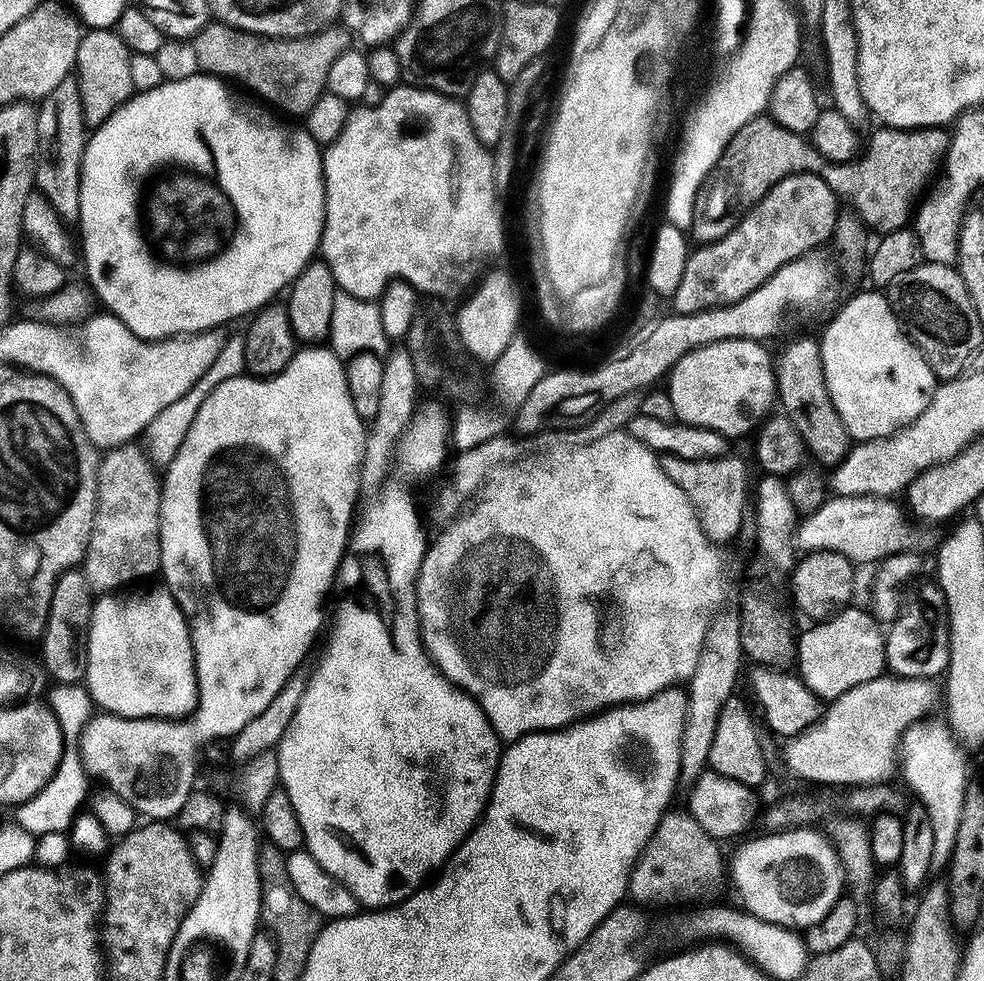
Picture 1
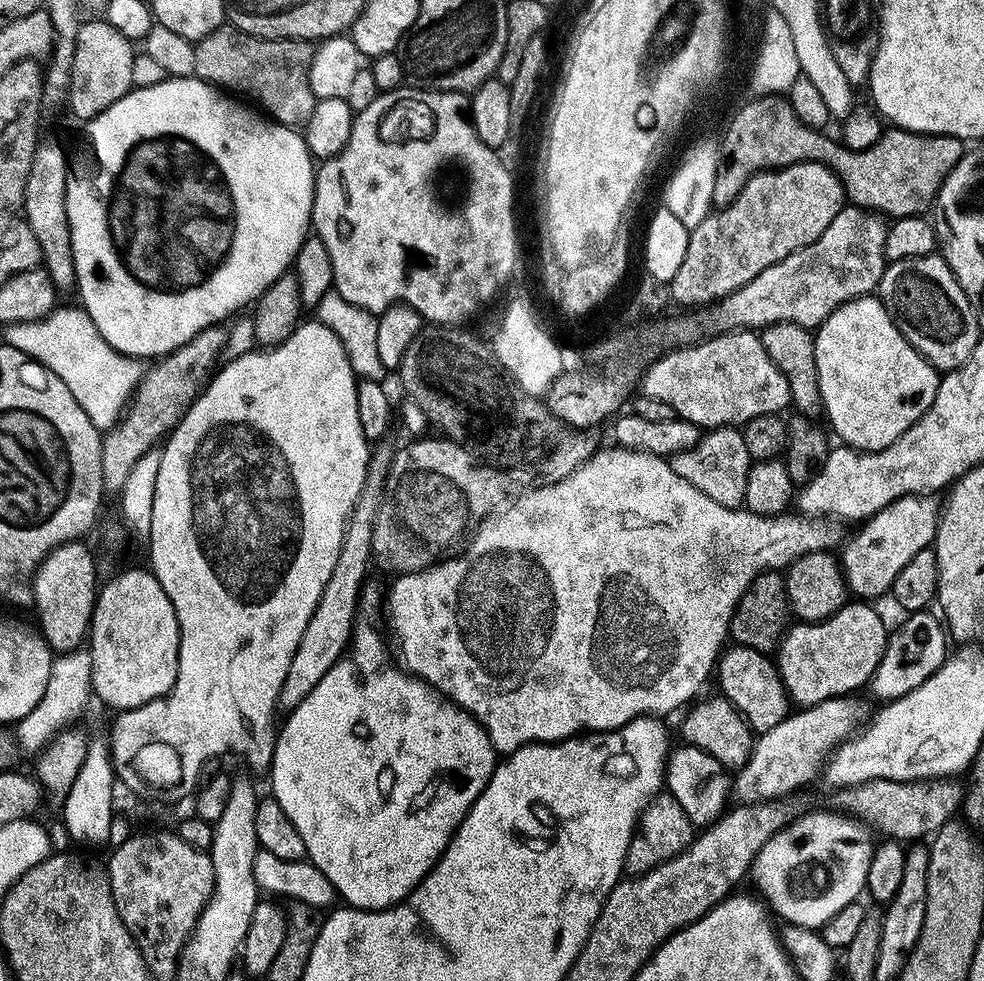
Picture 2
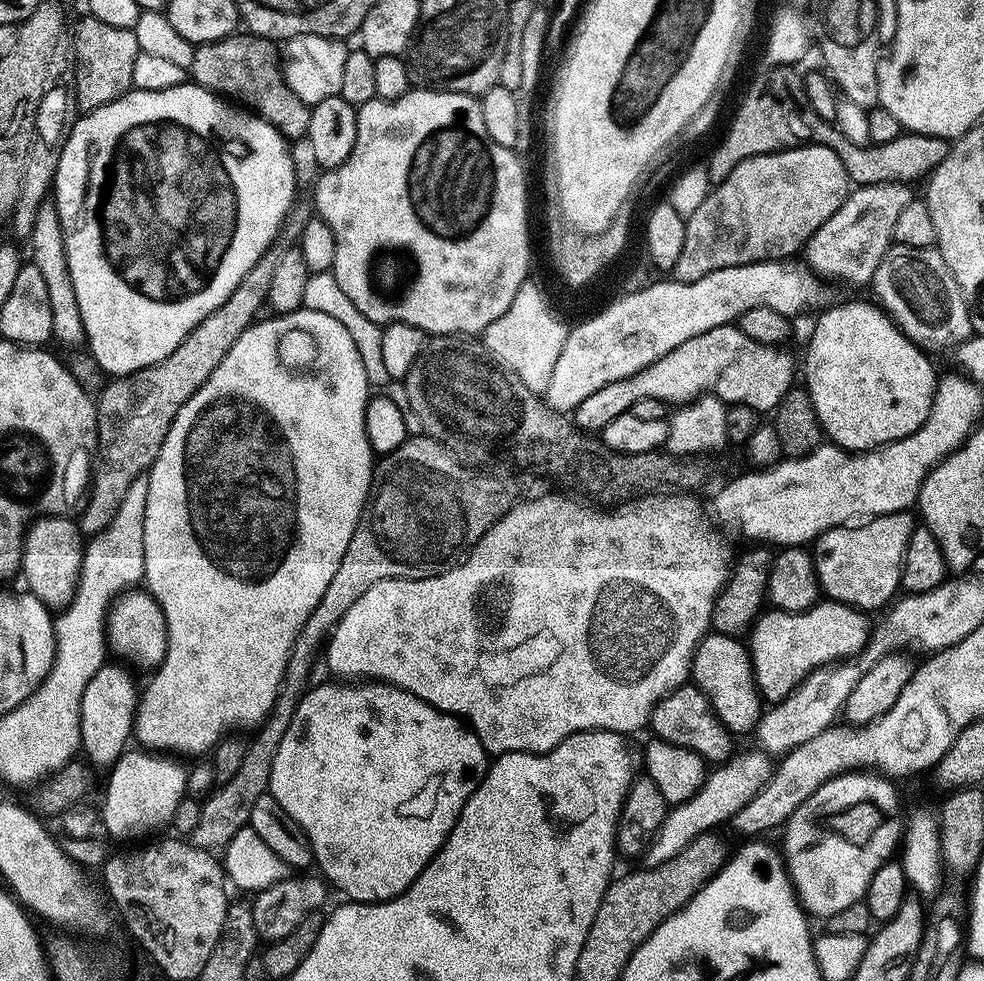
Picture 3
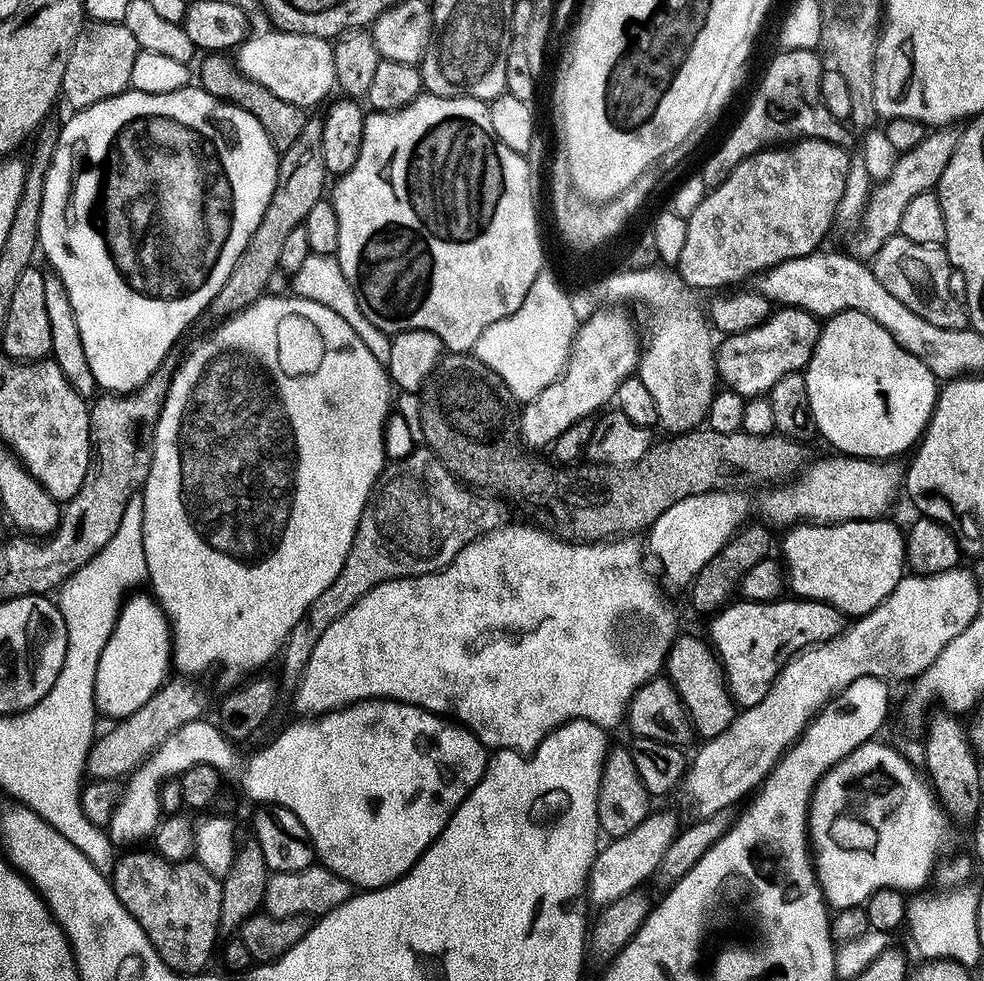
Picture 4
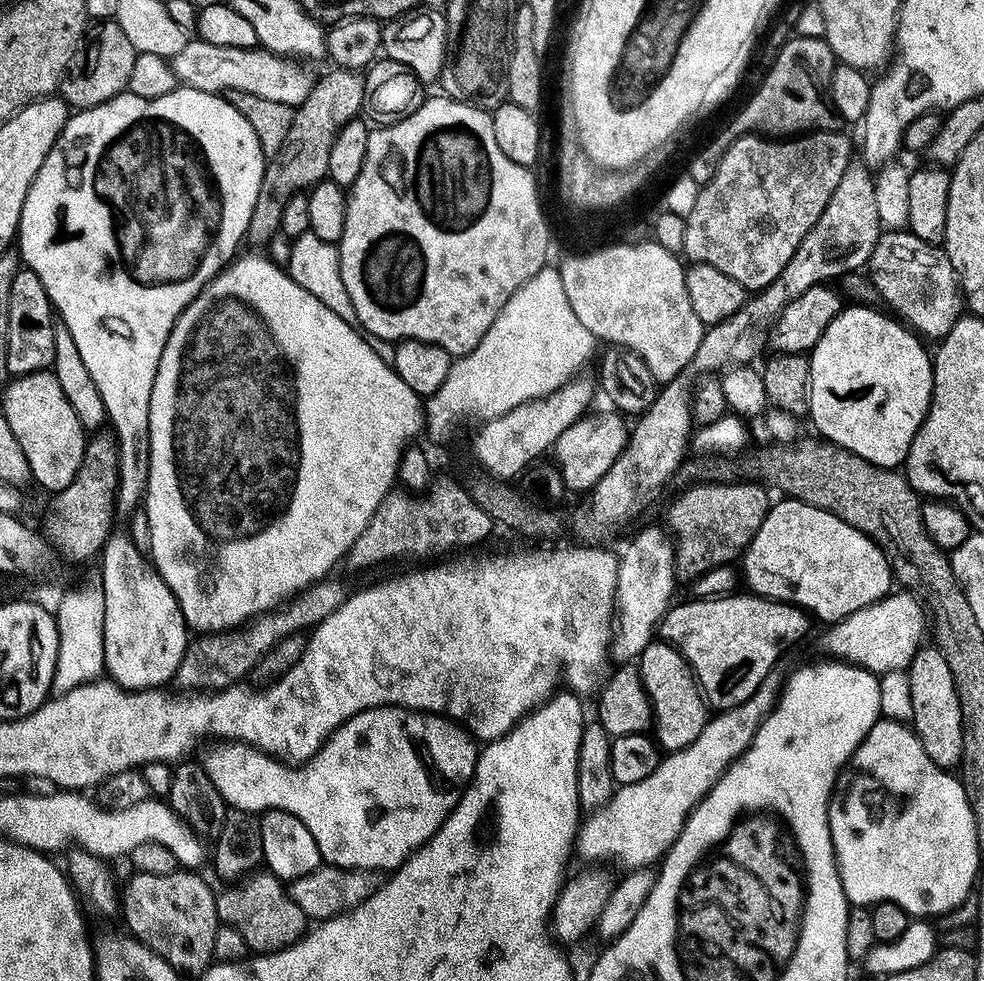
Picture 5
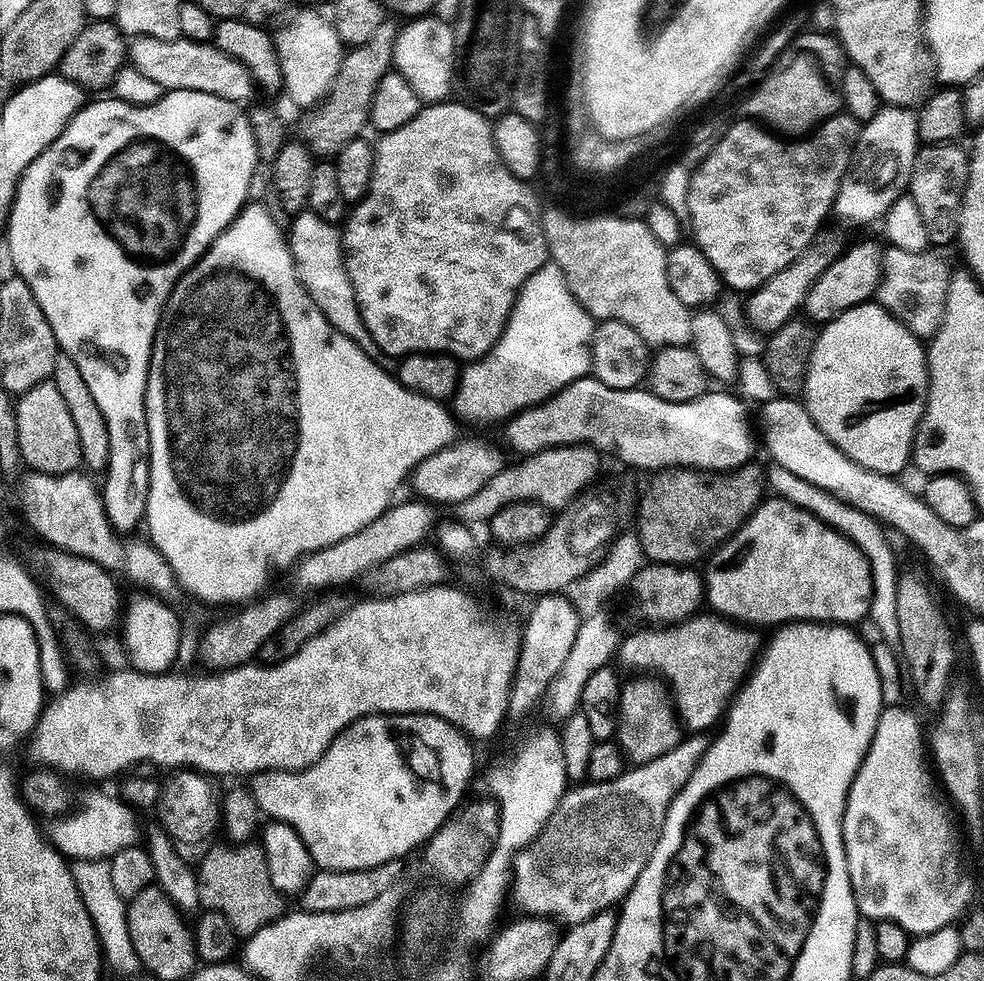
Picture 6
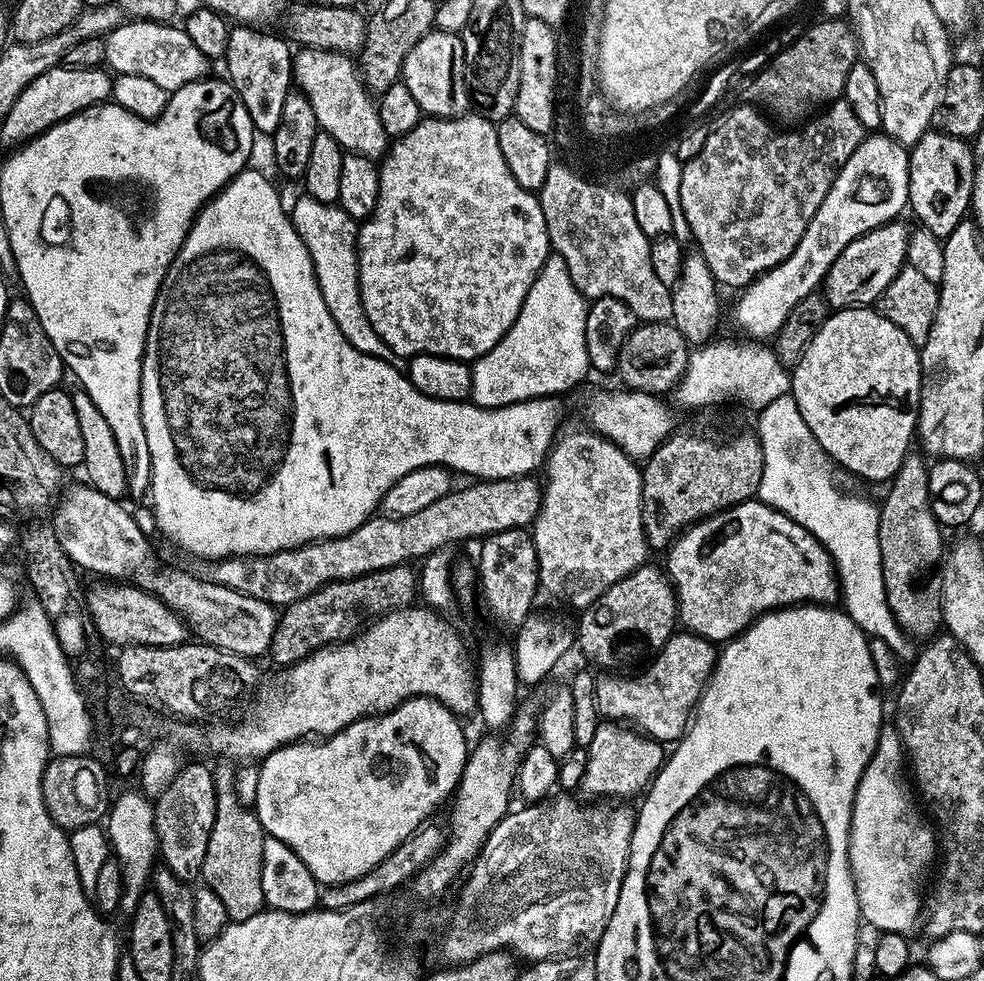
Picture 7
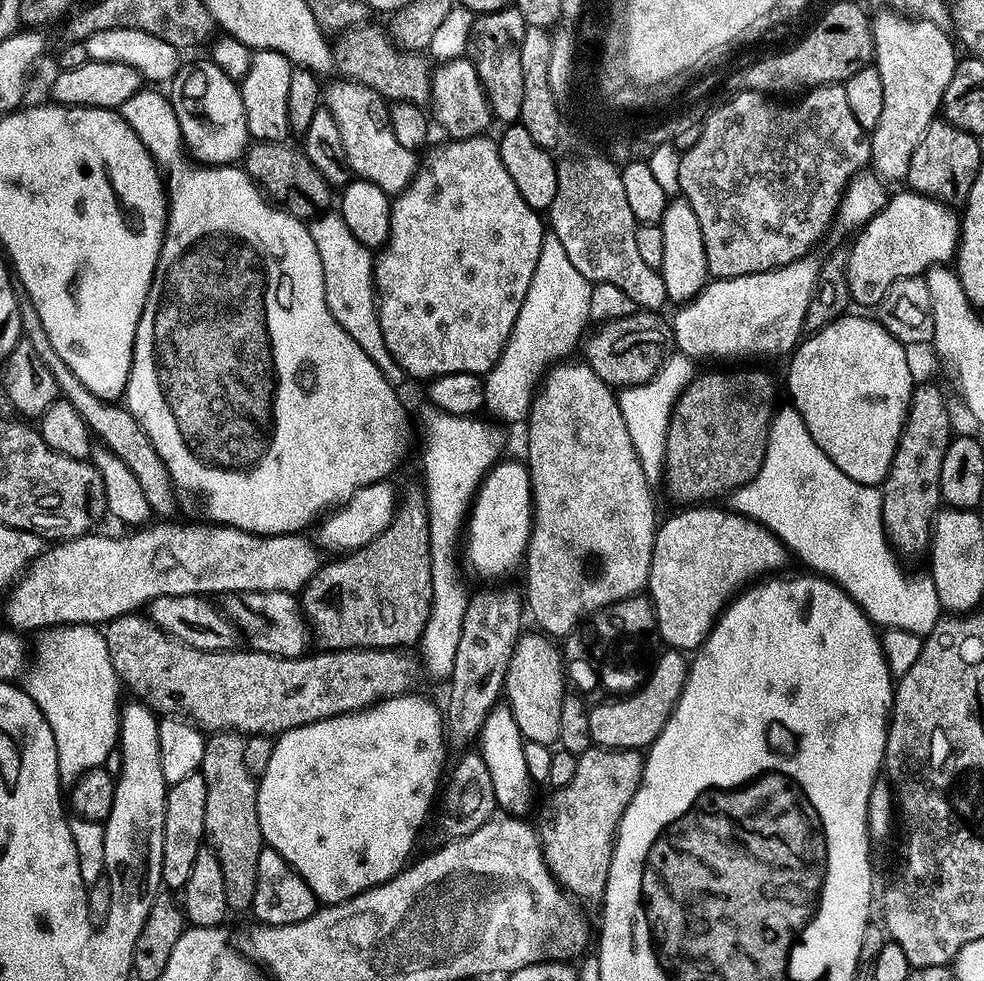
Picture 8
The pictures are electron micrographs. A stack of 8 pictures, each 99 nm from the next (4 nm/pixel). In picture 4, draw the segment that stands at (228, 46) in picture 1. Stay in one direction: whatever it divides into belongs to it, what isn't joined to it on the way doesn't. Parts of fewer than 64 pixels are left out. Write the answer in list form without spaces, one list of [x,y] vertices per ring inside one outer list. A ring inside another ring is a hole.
[[[208,54],[203,59],[200,64],[199,87],[220,100],[227,100],[229,104],[246,110],[246,114],[254,114],[254,118],[262,122],[262,130],[266,130],[270,142],[277,150],[289,148],[294,146],[294,142],[298,142],[298,134],[302,126],[310,119],[305,109],[294,106],[294,102],[286,102],[278,98],[278,94],[266,90],[266,86],[246,78],[227,55]]]

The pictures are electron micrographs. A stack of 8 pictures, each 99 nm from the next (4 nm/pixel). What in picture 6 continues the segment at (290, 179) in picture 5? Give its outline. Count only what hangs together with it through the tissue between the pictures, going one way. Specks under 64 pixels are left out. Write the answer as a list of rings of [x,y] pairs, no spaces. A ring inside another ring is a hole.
[[[386,18],[378,30],[371,35],[368,44],[349,47],[344,53],[344,60],[340,64],[340,69],[336,75],[336,80],[332,84],[332,89],[328,95],[320,101],[319,104],[307,109],[303,113],[304,116],[300,120],[299,139],[307,144],[311,150],[313,157],[316,158],[335,158],[350,141],[357,139],[361,135],[360,132],[365,127],[369,127],[370,106],[374,98],[374,90],[378,90],[378,82],[393,67],[392,51],[394,50],[394,42],[396,41],[397,25],[391,24],[391,19]]]

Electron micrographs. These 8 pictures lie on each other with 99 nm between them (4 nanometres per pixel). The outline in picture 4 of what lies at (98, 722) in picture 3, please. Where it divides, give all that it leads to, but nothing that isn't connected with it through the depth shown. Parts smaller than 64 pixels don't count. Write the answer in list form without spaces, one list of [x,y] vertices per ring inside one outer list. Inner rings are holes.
[[[151,595],[131,596],[120,605],[116,625],[103,647],[95,675],[96,708],[110,720],[124,719],[141,709],[167,681],[172,664],[172,634],[164,609]]]

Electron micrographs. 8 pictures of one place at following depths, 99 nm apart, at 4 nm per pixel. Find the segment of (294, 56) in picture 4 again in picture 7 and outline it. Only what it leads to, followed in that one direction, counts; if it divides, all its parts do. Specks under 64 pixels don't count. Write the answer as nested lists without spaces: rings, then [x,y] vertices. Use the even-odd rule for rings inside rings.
[[[135,18],[119,24],[104,40],[107,67],[121,76],[138,74],[142,78],[150,78],[150,82],[158,82],[158,86],[162,86],[162,90],[169,94],[177,92],[190,82],[205,79],[209,75],[208,57],[202,54],[202,50],[198,50],[198,46],[194,46],[194,42],[190,42],[183,27],[170,27],[172,26],[166,22]]]

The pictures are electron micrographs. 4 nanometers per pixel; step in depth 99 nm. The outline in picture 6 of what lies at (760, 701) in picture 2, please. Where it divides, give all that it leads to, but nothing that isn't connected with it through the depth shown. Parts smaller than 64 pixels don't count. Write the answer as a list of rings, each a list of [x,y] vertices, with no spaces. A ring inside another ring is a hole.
[[[636,674],[633,680],[625,679],[620,689],[620,707],[618,709],[618,723],[616,725],[615,743],[620,745],[620,751],[633,765],[645,764],[654,758],[662,758],[662,754],[670,754],[674,746],[678,746],[682,739],[682,725],[676,714],[676,705],[672,699],[667,684],[655,674]]]

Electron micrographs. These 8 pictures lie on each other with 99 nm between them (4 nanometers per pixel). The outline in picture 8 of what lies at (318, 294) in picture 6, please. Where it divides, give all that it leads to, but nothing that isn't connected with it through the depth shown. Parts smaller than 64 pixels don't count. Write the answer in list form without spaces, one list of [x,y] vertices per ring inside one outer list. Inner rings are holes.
[[[328,210],[317,215],[308,224],[310,238],[314,238],[314,246],[318,246],[318,258],[322,258],[322,278],[324,279],[324,289],[326,290],[326,306],[330,306],[330,314],[366,350],[370,362],[382,370],[391,384],[400,386],[406,380],[406,373],[402,366],[390,354],[386,346],[386,338],[382,338],[380,329],[380,314],[378,311],[378,301],[376,298],[376,282],[374,279],[374,256],[354,234],[350,234],[350,226],[335,211]]]

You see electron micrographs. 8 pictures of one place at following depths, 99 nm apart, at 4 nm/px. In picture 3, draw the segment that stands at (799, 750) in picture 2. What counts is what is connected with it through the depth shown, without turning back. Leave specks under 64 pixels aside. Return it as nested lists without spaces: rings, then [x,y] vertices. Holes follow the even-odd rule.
[[[763,750],[755,751],[746,752],[742,756],[733,755],[731,760],[725,760],[723,764],[713,767],[705,775],[704,785],[696,791],[694,798],[684,804],[675,805],[669,811],[662,826],[656,831],[655,840],[648,846],[646,860],[649,865],[661,864],[674,858],[674,854],[681,852],[691,840],[711,833],[719,824],[727,825],[732,816],[742,810],[742,806],[746,806],[750,798],[754,798],[754,794],[767,786],[774,771],[773,757]]]

